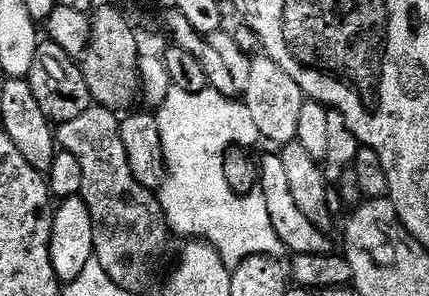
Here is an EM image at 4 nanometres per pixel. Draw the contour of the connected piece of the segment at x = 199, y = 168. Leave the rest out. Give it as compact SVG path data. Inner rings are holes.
M173 88L158 109L156 123L162 132L166 163L166 177L158 197L169 231L173 235L181 234L184 240L199 240L213 246L230 268L241 266L254 257L279 259L285 253L284 245L282 240L278 240L278 232L274 232L274 224L270 222L270 212L263 197L240 197L231 190L226 180L225 155L233 148L249 148L261 141L258 124L254 124L254 116L250 116L243 101L227 98L211 88L193 94Z

